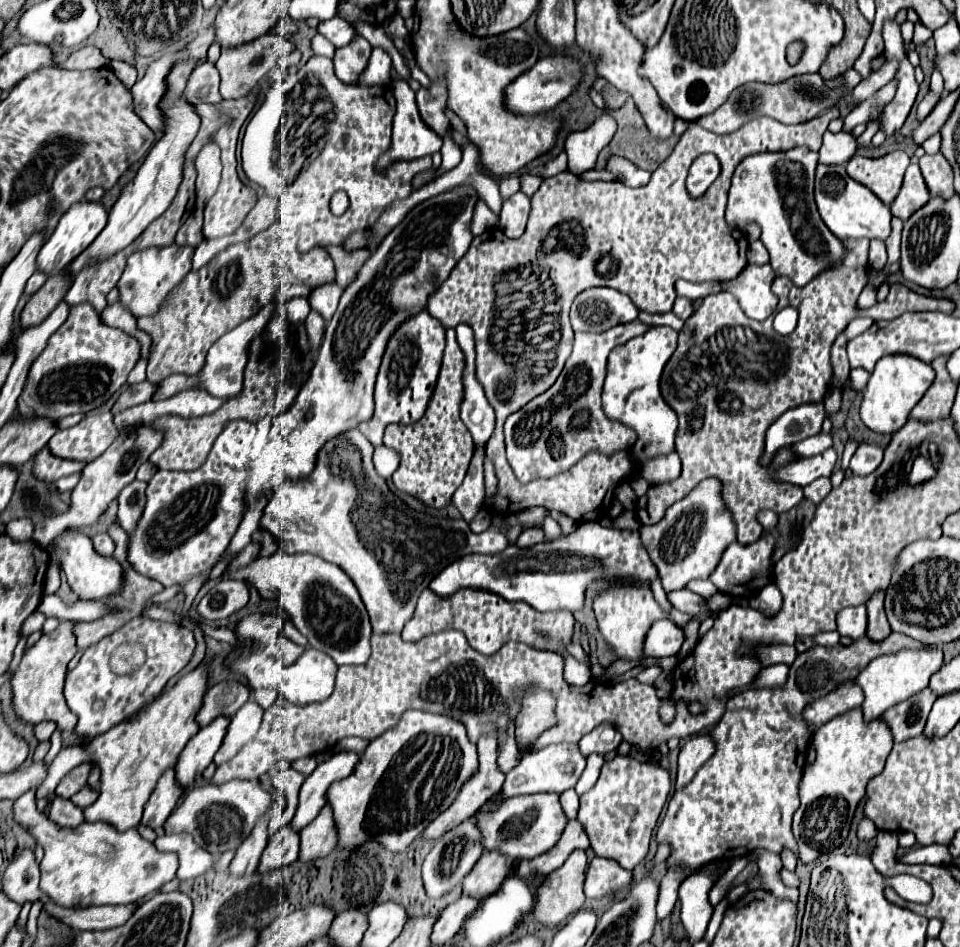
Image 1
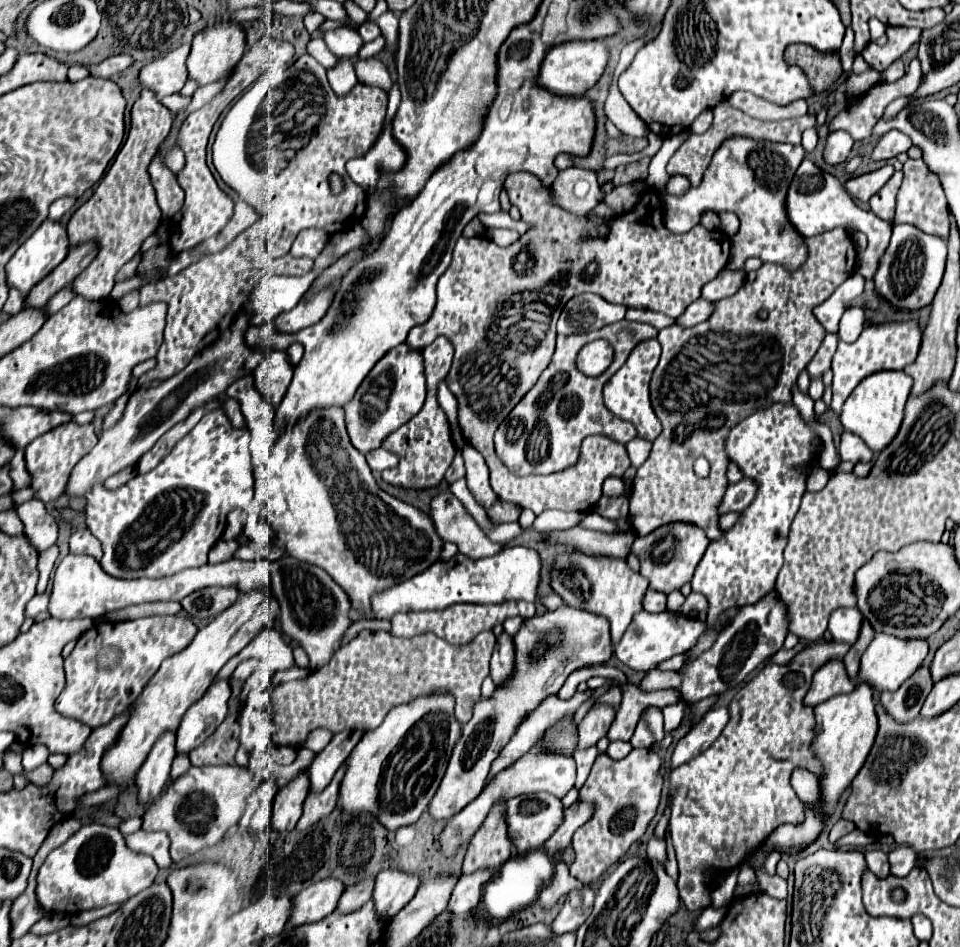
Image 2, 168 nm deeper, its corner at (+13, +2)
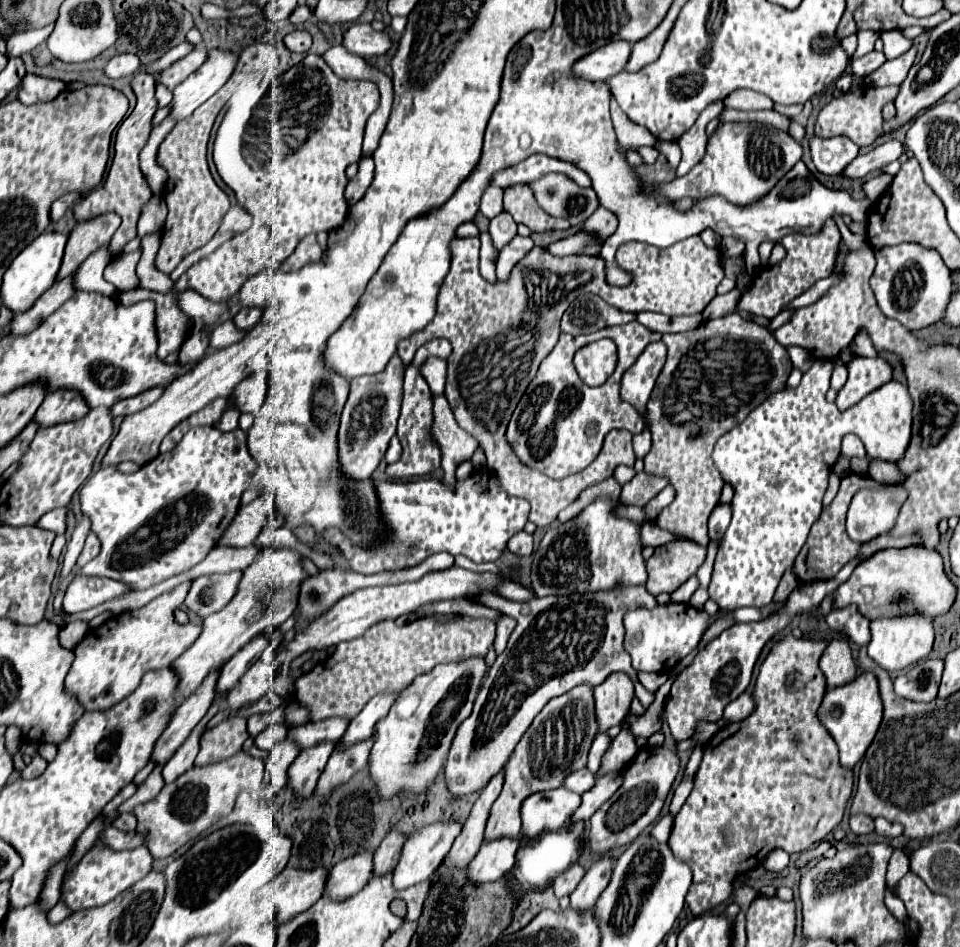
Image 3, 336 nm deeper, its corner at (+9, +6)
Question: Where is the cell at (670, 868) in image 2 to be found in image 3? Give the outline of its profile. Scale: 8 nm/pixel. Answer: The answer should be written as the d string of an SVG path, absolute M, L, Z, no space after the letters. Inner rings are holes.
M688 777L686 779L683 779L680 785L675 790L669 808L669 811L673 817L675 817L678 814L686 799L688 798L689 794L691 793L693 789L693 780L694 777Z

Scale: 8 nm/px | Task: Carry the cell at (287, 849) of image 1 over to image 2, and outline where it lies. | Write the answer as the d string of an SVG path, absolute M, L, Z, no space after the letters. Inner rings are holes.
M300 771L290 783L280 787L274 797L272 809L272 827L276 831L292 831L302 815L302 803L310 791L308 773Z

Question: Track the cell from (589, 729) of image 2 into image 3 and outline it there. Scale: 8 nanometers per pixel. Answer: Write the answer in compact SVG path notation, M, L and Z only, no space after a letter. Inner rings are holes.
M612 673L594 689L596 723L598 731L606 733L610 727L620 725L630 709L634 695L634 683L626 673Z

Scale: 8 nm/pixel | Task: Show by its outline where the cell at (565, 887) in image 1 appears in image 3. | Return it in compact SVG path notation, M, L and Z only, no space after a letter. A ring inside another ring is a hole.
M572 865L572 867L566 869L564 873L560 873L560 875L554 879L554 883L552 883L552 889L554 889L556 897L560 899L560 897L564 897L564 895L570 895L570 893L576 889L576 885L582 881L584 873L586 873L586 871L584 871L580 865Z

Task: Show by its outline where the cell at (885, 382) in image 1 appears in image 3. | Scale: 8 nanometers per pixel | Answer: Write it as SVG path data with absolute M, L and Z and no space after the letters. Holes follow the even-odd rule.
M816 359L796 389L782 389L758 405L742 423L714 445L714 465L734 487L732 521L726 529L708 587L720 607L766 607L784 571L800 553L812 523L822 511L828 475L840 453L844 433L856 433L870 459L896 463L908 447L912 399L900 381L888 381L854 407L839 411L826 401L833 364Z

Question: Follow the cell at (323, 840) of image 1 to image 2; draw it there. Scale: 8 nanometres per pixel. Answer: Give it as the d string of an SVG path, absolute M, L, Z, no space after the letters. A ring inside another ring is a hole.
M342 765L342 767L336 771L332 783L330 783L324 791L320 791L320 793L310 791L310 793L308 793L308 797L306 797L306 801L304 801L304 813L302 813L296 829L308 829L310 825L314 825L314 823L318 823L320 819L324 819L324 817L330 815L330 811L336 807L338 791L340 791L340 783L342 783L344 773L346 773L346 765Z

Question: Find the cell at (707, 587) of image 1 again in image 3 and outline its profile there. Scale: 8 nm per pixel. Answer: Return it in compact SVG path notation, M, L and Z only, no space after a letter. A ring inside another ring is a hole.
M690 577L686 583L682 583L674 593L672 593L672 601L676 603L688 603L690 595L698 589L698 579L696 577Z

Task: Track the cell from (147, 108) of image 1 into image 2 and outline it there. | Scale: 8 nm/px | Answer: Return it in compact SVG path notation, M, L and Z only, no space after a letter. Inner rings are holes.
M184 43L178 49L166 53L164 57L154 59L152 63L144 65L138 77L142 87L152 89L158 99L178 93L186 83L188 53L190 53L190 45Z

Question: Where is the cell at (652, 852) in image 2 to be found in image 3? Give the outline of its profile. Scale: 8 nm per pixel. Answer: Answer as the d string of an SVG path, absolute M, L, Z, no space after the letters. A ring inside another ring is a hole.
M664 815L652 829L652 837L658 841L658 843L668 843L668 837L670 837L670 829L672 829L672 817L670 815Z

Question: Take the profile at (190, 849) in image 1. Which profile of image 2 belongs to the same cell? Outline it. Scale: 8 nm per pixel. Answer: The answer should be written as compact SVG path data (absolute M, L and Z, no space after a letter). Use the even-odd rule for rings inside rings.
M136 831L132 835L126 835L126 845L130 847L130 851L134 853L144 853L154 857L158 867L170 867L172 859L168 853L170 847L170 839L166 833L148 833L148 831Z

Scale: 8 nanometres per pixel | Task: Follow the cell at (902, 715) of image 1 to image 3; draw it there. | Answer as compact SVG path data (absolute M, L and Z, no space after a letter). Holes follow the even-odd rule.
M924 659L916 663L910 671L894 679L894 693L908 701L932 701L936 699L940 677L942 677L942 659Z

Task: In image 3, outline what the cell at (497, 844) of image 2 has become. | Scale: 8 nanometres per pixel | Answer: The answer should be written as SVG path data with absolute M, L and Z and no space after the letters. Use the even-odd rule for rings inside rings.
M578 685L564 695L554 697L548 705L536 715L514 753L506 763L504 789L500 797L494 801L484 841L494 839L518 839L520 837L520 803L536 791L556 789L562 785L566 773L574 769L582 769L586 765L586 755L590 749L590 741L596 735L594 723L594 697L590 685Z

